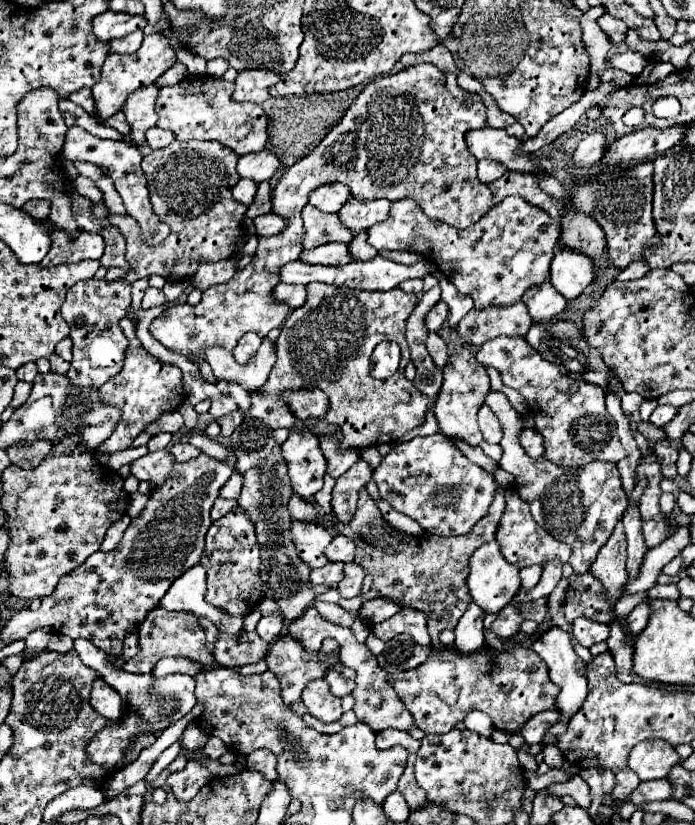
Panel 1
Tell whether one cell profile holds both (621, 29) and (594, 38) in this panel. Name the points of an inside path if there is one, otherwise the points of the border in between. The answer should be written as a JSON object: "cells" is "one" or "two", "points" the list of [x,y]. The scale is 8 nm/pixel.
{"cells":"two","points":[[606,11],[597,20],[597,24],[607,33],[607,36],[609,37],[610,43],[612,45]]}

